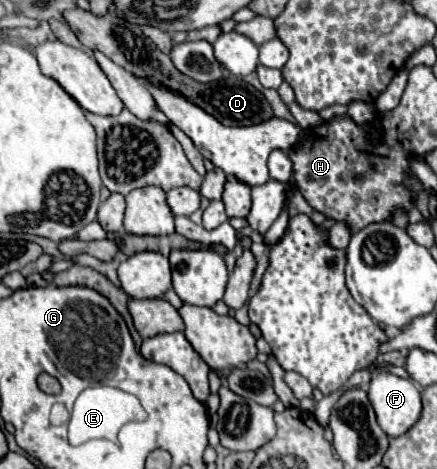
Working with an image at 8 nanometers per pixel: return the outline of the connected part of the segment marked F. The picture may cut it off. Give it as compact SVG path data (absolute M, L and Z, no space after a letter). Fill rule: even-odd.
M381 373L371 379L369 401L375 403L379 427L389 437L399 437L411 429L421 415L421 393L411 379Z

